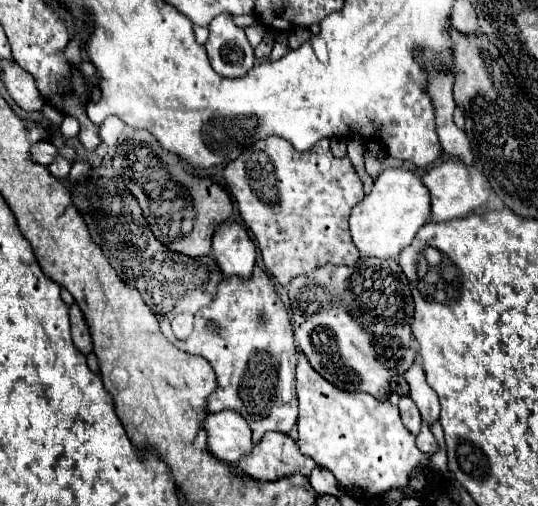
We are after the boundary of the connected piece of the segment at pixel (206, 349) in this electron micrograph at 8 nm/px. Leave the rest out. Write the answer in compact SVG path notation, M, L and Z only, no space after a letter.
M255 266L249 280L227 278L217 286L211 304L201 308L195 316L195 328L185 340L177 340L169 320L161 320L163 336L177 348L203 356L217 376L217 388L207 398L209 412L233 410L243 414L249 422L253 444L265 432L277 430L289 434L297 422L297 394L295 394L295 364L297 346L293 340L289 314L279 298L279 290L265 270Z

